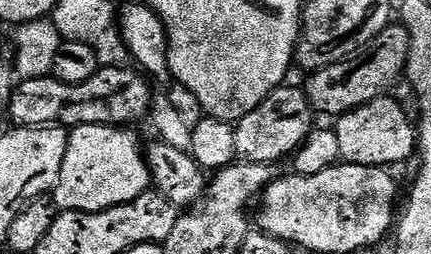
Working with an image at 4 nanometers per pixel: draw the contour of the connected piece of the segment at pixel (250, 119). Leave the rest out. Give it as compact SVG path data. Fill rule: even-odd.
M291 84L280 85L260 105L253 107L249 115L234 122L239 161L275 165L282 157L290 158L312 129L316 128L317 114L309 103L306 88L299 86L298 89Z

